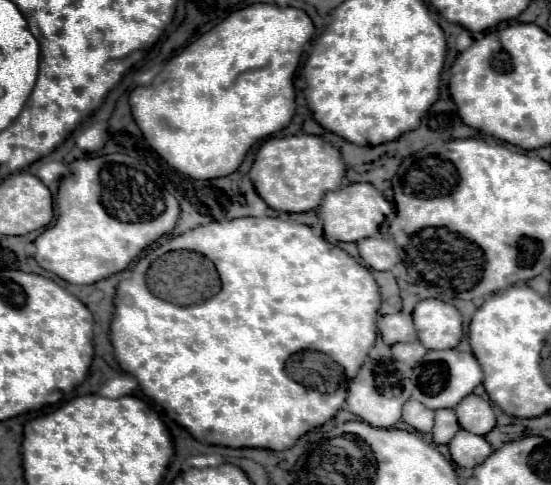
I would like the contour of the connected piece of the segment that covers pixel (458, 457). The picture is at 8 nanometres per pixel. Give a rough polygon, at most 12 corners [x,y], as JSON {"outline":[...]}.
{"outline":[[466,430],[448,444],[452,460],[474,468],[494,452],[484,436]]}

